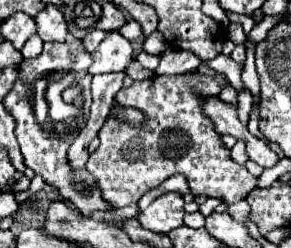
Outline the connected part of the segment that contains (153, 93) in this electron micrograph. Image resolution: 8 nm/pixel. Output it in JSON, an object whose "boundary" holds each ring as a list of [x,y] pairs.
{"boundary":[[[195,71],[177,77],[153,75],[123,87],[113,97],[111,111],[133,107],[145,115],[145,121],[131,125],[117,117],[107,117],[101,127],[101,145],[95,153],[91,153],[87,169],[101,185],[105,201],[113,201],[117,207],[137,203],[143,193],[159,187],[175,173],[185,175],[193,195],[215,197],[223,203],[237,203],[245,199],[255,189],[257,177],[253,177],[245,165],[231,161],[231,153],[223,145],[221,135],[215,131],[213,121],[201,109],[203,101],[219,97],[225,85],[225,75],[209,77]]]}

